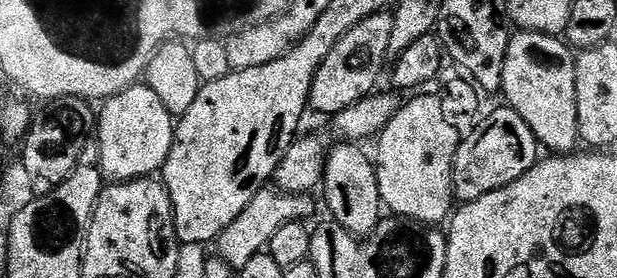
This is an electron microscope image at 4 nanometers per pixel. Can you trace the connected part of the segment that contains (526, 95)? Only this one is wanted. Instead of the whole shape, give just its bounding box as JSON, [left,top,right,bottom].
[500,31,578,155]

